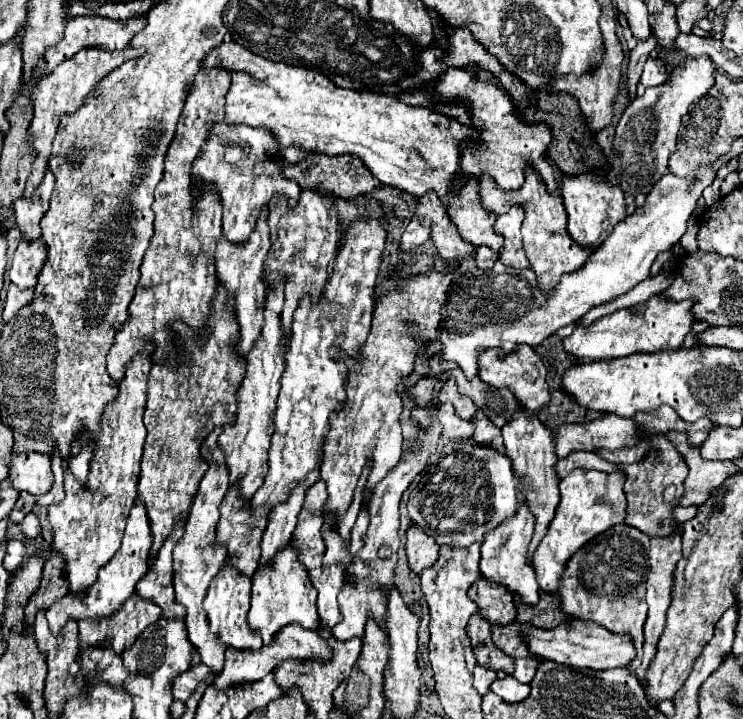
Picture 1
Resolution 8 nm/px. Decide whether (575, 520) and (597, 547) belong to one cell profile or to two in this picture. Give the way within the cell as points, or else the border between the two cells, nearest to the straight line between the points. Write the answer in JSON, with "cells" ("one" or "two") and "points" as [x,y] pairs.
{"cells":"two","points":[[558,594],[568,560],[592,538],[603,534],[615,525],[625,523]]}

